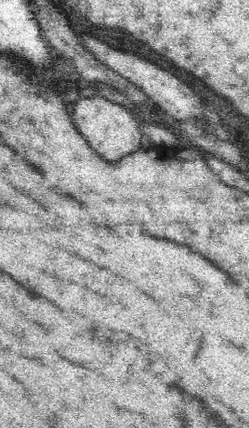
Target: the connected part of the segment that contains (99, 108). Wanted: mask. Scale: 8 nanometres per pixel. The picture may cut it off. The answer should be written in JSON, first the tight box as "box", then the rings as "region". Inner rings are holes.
{"box":[71,95,141,162],"region":[[[96,95],[77,100],[71,115],[72,121],[75,122],[79,132],[85,136],[89,145],[109,162],[115,162],[141,147],[140,121],[127,110],[127,107],[106,97]]]}

